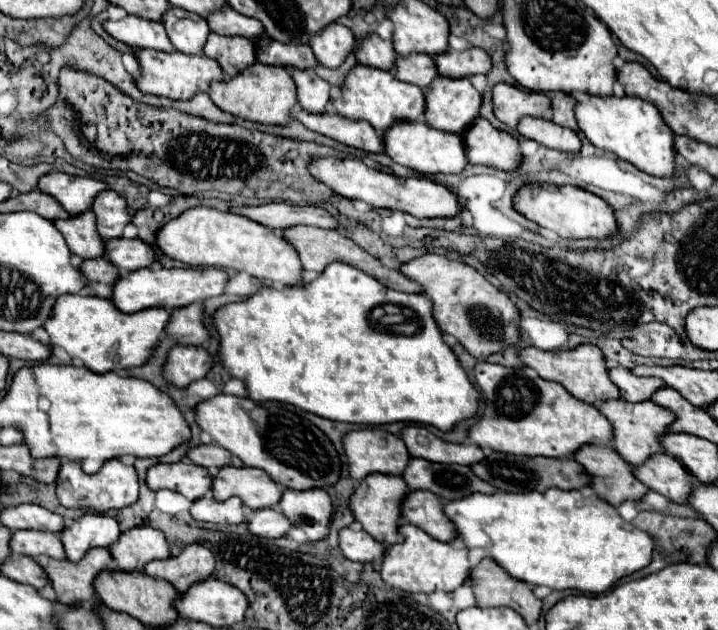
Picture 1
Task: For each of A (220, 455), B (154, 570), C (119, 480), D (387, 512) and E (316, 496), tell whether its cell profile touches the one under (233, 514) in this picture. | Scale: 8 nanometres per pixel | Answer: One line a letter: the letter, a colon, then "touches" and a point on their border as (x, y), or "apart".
A: apart
B: apart
C: apart
D: apart
E: apart

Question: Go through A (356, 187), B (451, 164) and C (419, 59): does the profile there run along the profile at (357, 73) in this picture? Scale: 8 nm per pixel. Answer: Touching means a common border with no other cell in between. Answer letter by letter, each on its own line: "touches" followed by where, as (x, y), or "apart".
A: apart
B: touches (403, 119)
C: touches (405, 82)

